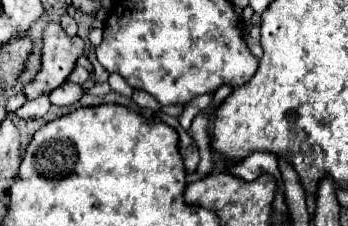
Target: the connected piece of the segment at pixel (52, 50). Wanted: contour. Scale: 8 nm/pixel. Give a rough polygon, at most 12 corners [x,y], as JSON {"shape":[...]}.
{"shape":[[60,24],[44,30],[42,70],[26,86],[34,100],[70,76],[84,40]]}

